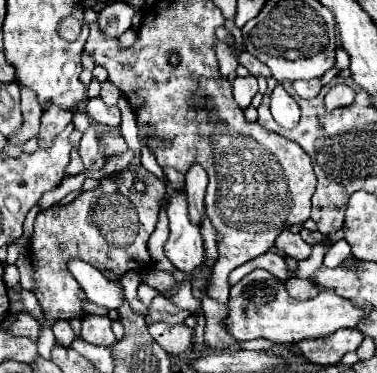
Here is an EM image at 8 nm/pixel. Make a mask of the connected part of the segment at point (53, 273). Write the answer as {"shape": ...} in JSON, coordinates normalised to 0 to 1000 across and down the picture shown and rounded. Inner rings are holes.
{"shape":[[[369,445],[363,456],[326,456],[316,483],[300,477],[273,477],[268,499],[236,515],[220,515],[210,531],[199,531],[194,542],[183,542],[178,552],[146,552],[141,563],[114,563],[98,574],[93,584],[93,622],[82,633],[82,654],[77,654],[77,692],[88,708],[88,751],[93,751],[93,772],[88,788],[98,794],[119,863],[130,874],[141,874],[151,858],[188,858],[188,853],[225,853],[231,836],[220,831],[220,804],[225,804],[225,783],[215,777],[210,756],[194,745],[194,735],[178,718],[178,702],[194,692],[225,697],[231,708],[252,713],[268,729],[284,729],[289,751],[321,751],[326,735],[337,729],[390,729],[401,724],[401,692],[390,676],[390,643],[401,633],[401,622],[411,617],[416,601],[416,574],[427,558],[427,536],[443,515],[438,488],[427,488],[422,477],[411,477],[401,461],[390,461],[379,445]],[[358,477],[374,477],[374,488],[385,488],[390,509],[379,520],[358,515],[353,488]]]}

